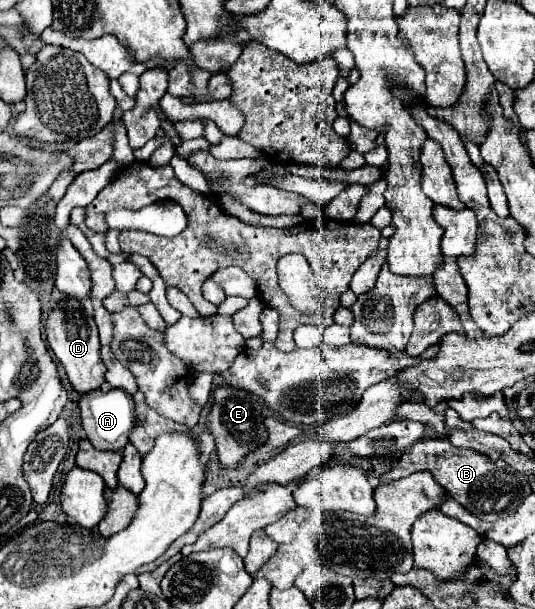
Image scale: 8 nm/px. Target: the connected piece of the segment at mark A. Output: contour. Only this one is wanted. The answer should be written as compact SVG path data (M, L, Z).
M95 389L79 399L81 407L81 427L87 433L87 439L93 443L93 447L101 451L123 451L123 447L129 443L129 431L133 429L135 421L135 403L131 395L127 395L123 389Z

